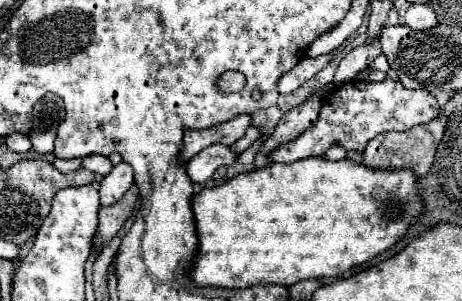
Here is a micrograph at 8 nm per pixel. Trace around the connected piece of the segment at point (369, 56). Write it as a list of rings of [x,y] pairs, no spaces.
[[[373,42],[373,44],[365,44],[365,46],[357,46],[353,48],[341,62],[339,62],[339,68],[335,72],[335,84],[343,84],[343,82],[349,82],[355,78],[355,74],[359,70],[363,70],[375,56],[381,54],[381,46],[379,42]]]

